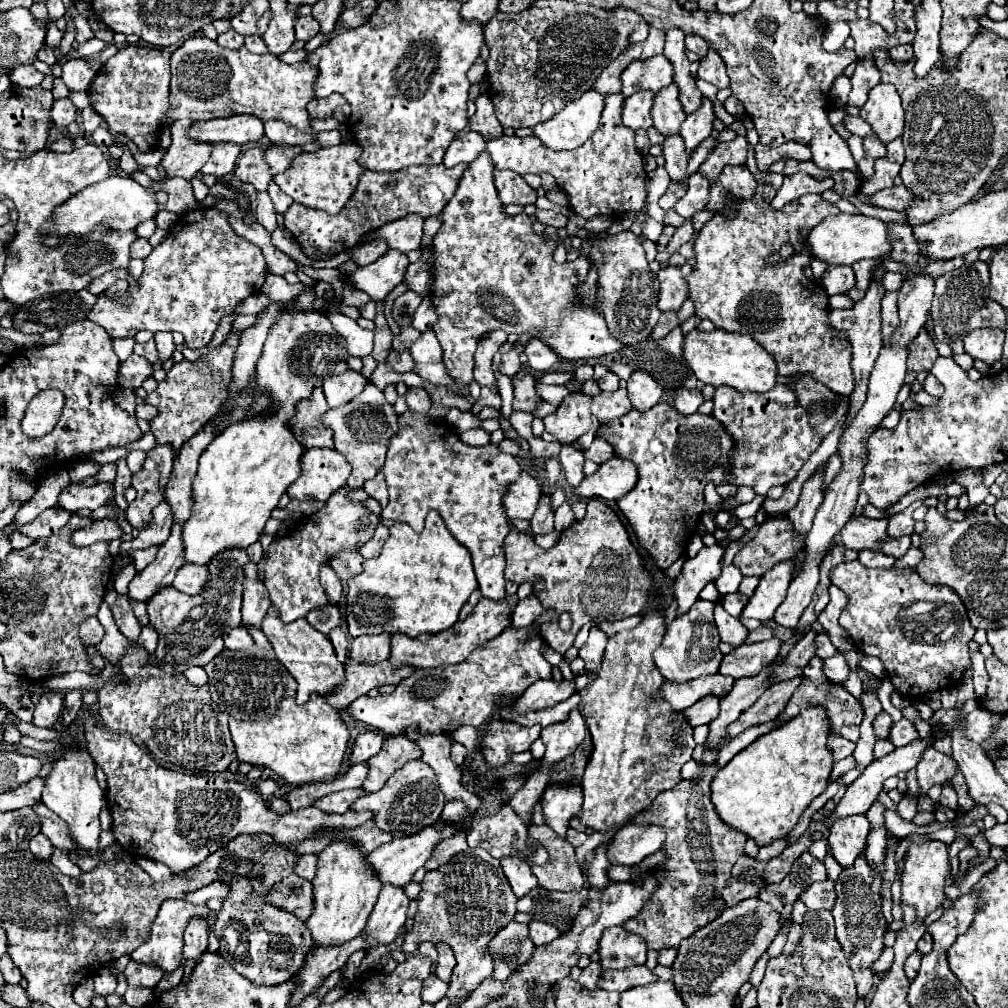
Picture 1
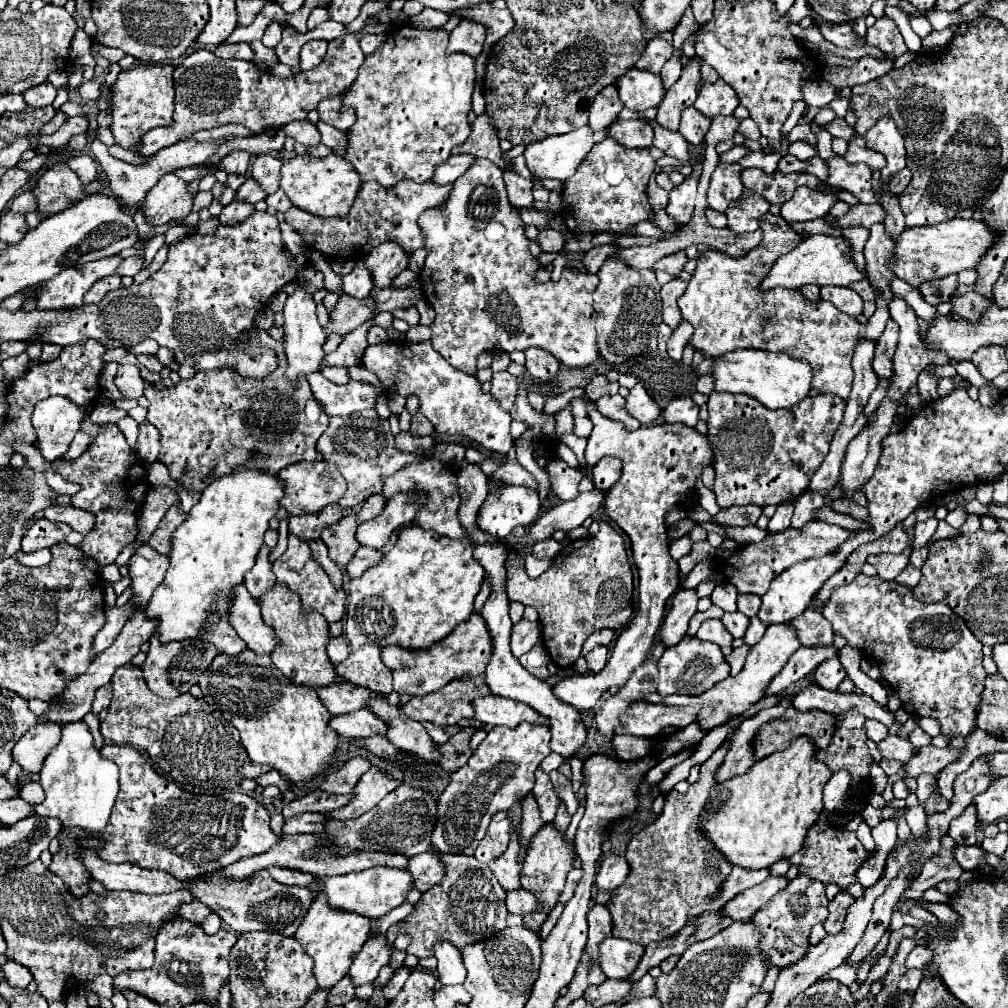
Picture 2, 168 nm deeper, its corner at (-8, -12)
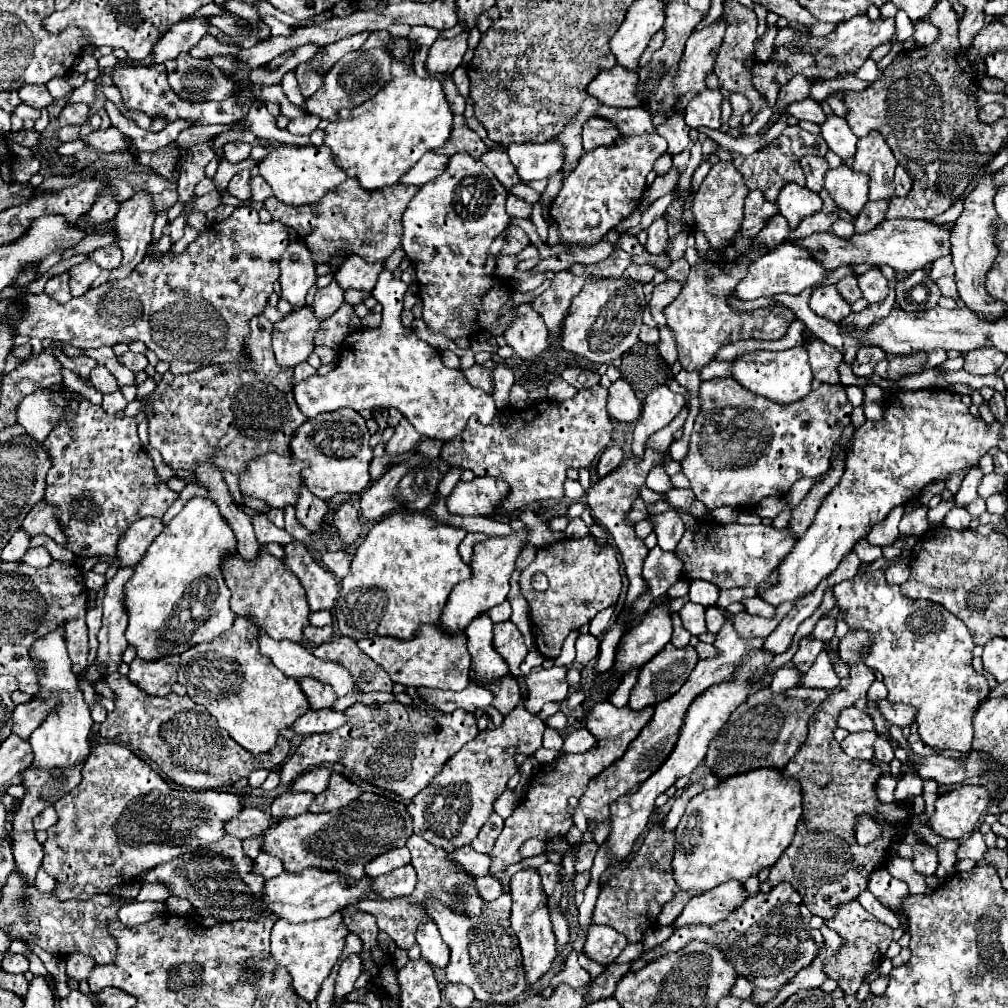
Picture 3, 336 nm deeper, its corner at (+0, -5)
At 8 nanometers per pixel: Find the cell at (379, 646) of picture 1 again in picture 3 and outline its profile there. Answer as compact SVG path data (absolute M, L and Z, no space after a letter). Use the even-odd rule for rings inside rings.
M337 637L331 643L319 645L313 651L315 657L325 659L325 661L335 661L341 663L351 675L361 683L361 691L371 693L371 691L387 691L391 693L393 681L389 679L387 671L377 665L373 659L369 659L359 647L357 639L353 637Z

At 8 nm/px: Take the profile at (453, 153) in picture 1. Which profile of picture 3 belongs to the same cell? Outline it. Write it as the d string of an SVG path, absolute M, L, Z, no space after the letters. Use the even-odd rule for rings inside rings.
M429 153L423 155L415 165L409 175L401 177L401 183L405 185L425 185L431 179L437 179L449 163L449 155L439 155L439 153Z

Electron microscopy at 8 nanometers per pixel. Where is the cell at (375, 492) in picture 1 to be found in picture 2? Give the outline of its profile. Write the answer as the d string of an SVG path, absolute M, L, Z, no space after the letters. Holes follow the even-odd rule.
M373 494L373 496L369 496L367 502L357 510L357 524L367 522L367 520L379 516L381 510L383 510L383 506L385 506L385 498L383 498L381 494Z

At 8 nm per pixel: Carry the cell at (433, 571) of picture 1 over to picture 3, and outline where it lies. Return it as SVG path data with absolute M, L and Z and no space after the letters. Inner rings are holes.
M399 511L377 521L373 529L365 535L361 545L357 547L355 557L351 561L351 573L341 581L341 591L333 609L339 625L339 633L355 639L369 639L375 635L395 637L395 639L413 639L421 625L439 623L451 589L457 583L471 579L473 575L471 567L463 563L457 551L465 535L467 535L465 529L439 523L427 513Z

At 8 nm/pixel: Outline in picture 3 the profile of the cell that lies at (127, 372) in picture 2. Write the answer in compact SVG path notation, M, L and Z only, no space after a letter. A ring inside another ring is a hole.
M97 365L97 367L91 371L91 377L89 377L89 379L93 381L93 385L95 385L101 393L113 393L113 391L119 389L119 381L117 381L115 375L113 375L107 367L103 367L103 365Z

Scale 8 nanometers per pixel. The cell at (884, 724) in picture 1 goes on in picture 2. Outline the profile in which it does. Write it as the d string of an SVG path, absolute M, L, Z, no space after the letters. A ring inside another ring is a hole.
M865 720L865 734L867 734L869 740L881 742L881 740L885 740L889 736L889 730L887 730L887 726L883 726L877 720Z

